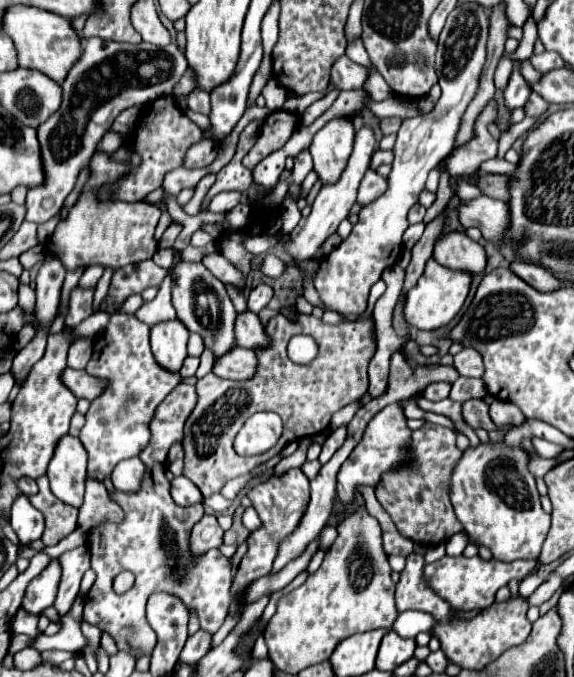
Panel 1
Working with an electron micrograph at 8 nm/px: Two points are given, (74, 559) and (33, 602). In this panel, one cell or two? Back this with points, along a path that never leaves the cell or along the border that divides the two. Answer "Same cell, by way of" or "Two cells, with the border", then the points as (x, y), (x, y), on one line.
Two cells, with the border (53, 605), (58, 592), (60, 575), (62, 575), (62, 566), (60, 565), (59, 559)

